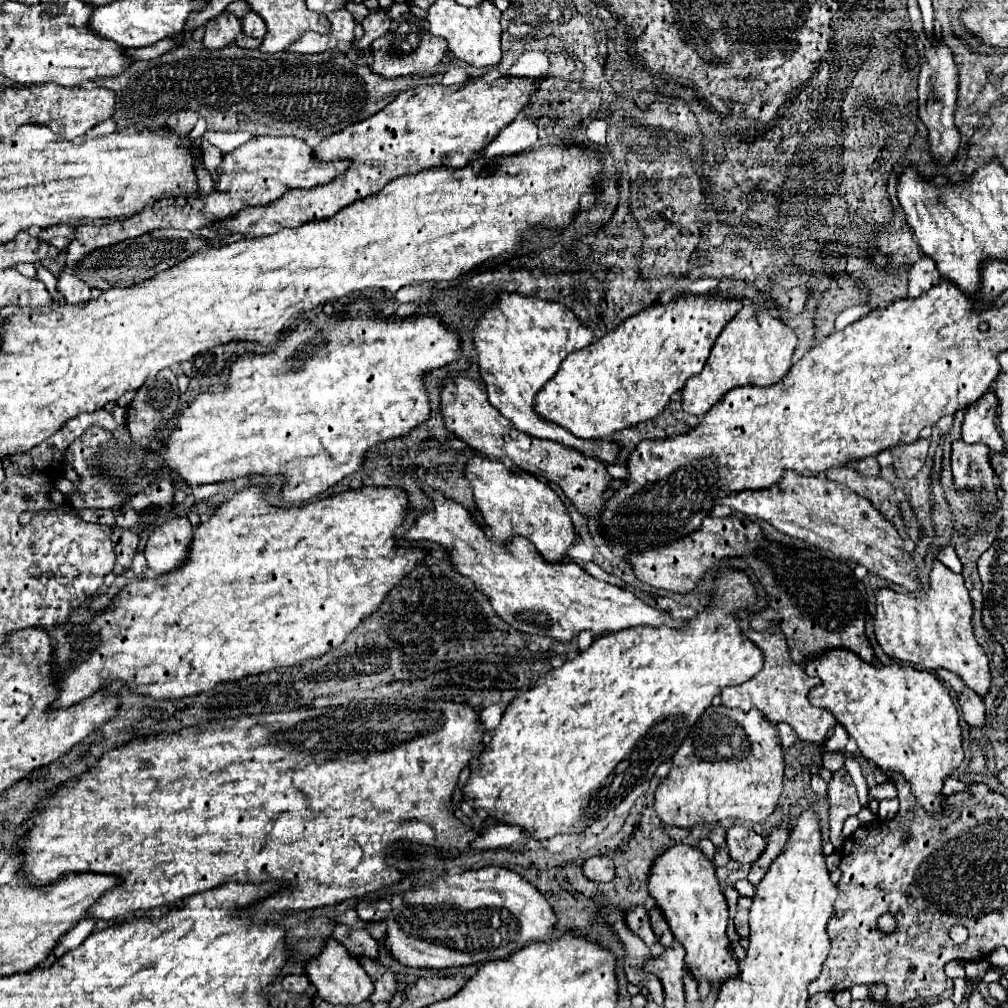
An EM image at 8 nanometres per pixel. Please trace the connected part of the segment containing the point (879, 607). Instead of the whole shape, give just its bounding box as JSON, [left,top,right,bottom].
[874,561,990,695]

